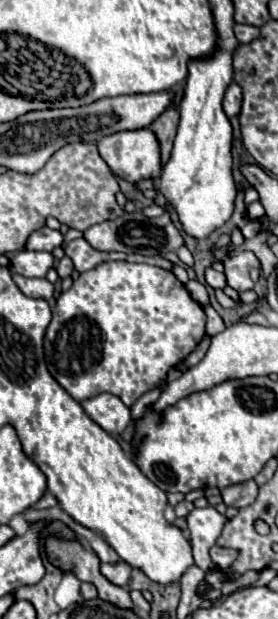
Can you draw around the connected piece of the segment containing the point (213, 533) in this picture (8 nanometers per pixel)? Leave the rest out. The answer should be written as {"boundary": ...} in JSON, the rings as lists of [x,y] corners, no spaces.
{"boundary":[[[204,507],[204,509],[194,509],[186,517],[186,521],[188,521],[188,531],[190,531],[194,563],[204,571],[214,569],[208,549],[216,543],[216,539],[222,533],[222,527],[228,519],[224,515],[220,515],[214,507]]]}

